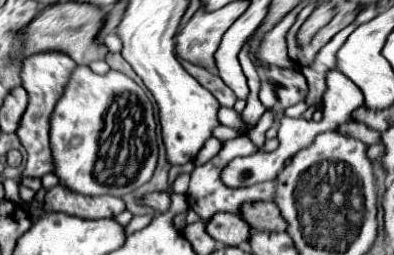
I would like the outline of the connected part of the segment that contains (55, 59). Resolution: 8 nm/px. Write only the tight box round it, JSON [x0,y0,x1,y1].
[16,51,76,179]

